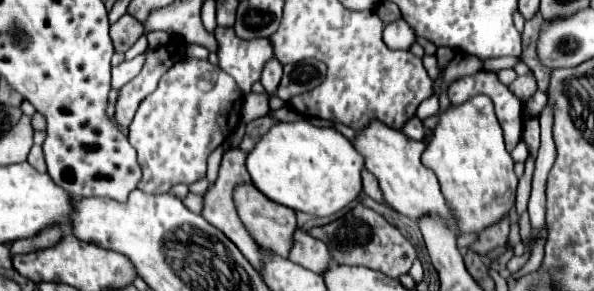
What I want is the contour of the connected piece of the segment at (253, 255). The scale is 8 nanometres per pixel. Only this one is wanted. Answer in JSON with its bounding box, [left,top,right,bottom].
[201,152,265,274]

